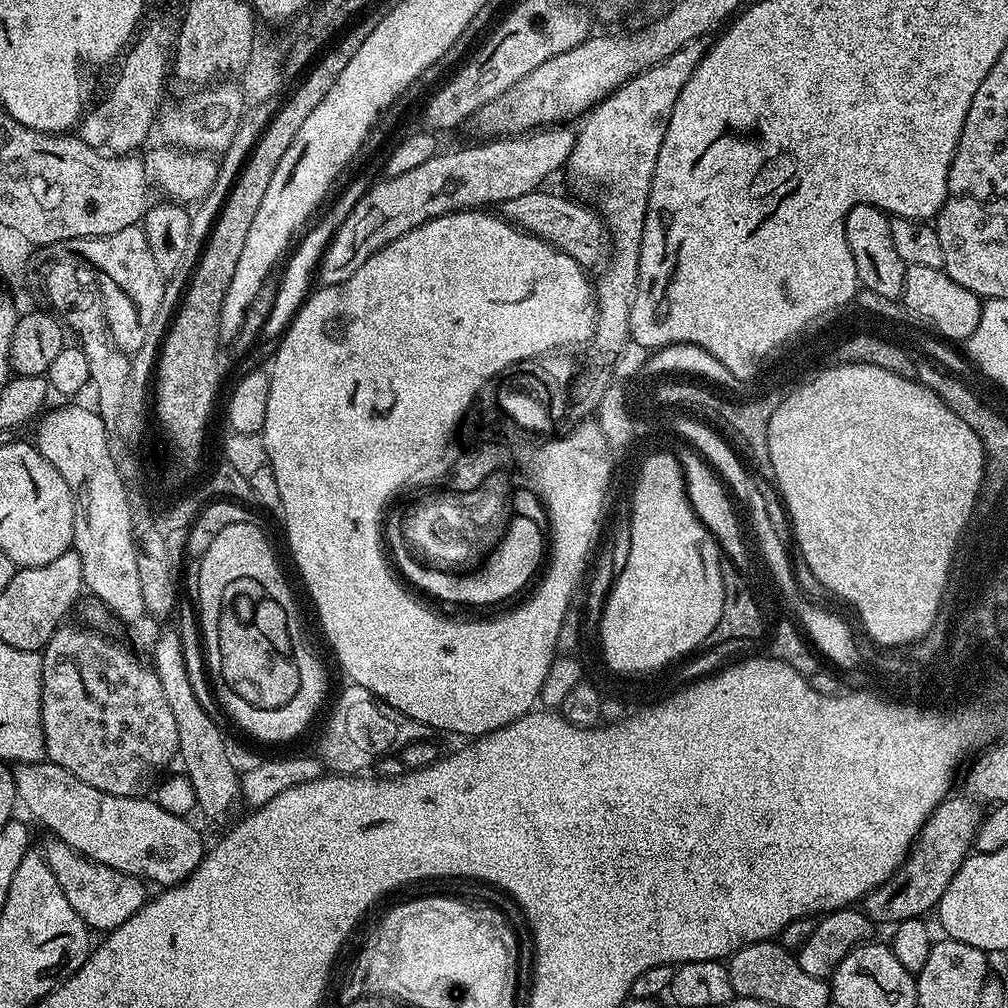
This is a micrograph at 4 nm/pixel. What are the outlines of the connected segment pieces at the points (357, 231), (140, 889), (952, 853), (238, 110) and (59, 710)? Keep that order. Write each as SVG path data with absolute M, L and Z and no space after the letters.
M557 122L515 136L488 138L480 142L484 144L472 144L445 156L434 155L414 170L376 182L381 184L373 183L324 251L318 269L319 283L324 286L343 284L358 266L362 266L362 262L366 262L366 258L427 220L445 216L448 212L498 206L510 198L537 191L551 172L559 168L561 171L567 165L576 141L577 129L572 126L568 122Z
M48 838L42 847L42 855L46 866L50 866L54 878L58 878L58 886L62 886L62 894L66 894L66 902L74 906L74 910L82 917L89 929L100 931L100 934L113 932L126 918L130 918L146 903L144 896L145 881L139 876L131 876L122 870L114 870L110 866L96 864L87 860L66 842Z
M967 794L956 795L949 795L948 799L943 800L933 810L930 818L926 818L922 830L917 834L916 840L912 844L912 849L908 851L908 857L901 862L899 870L885 884L878 886L873 892L868 893L864 897L862 911L869 920L875 922L877 925L888 924L887 926L895 926L901 924L904 920L927 917L927 912L931 908L933 911L939 905L946 886L950 886L954 874L958 874L962 862L968 859L970 853L973 851L976 842L976 831L982 819L982 811L980 812L981 805L977 801L973 800Z
M220 82L207 90L197 91L200 92L197 96L182 101L177 108L170 109L168 113L165 111L159 117L159 131L160 128L164 131L164 136L168 139L165 141L169 145L209 154L223 153L230 146L231 139L234 138L235 130L245 111L239 87L235 83L224 83L228 82Z
M61 626L50 638L50 642L42 650L42 698L40 699L40 713L42 714L42 730L44 731L44 755L53 764L62 766L62 770L70 770L74 778L82 778L82 782L94 786L94 790L102 790L106 794L115 796L143 797L157 787L158 781L165 775L164 767L171 760L177 759L180 747L178 746L178 722L174 722L174 710L170 710L170 702L166 702L166 694L162 694L162 682L158 682L155 671L147 663L144 664L124 644L103 636L100 630L92 626L84 628L68 628Z

